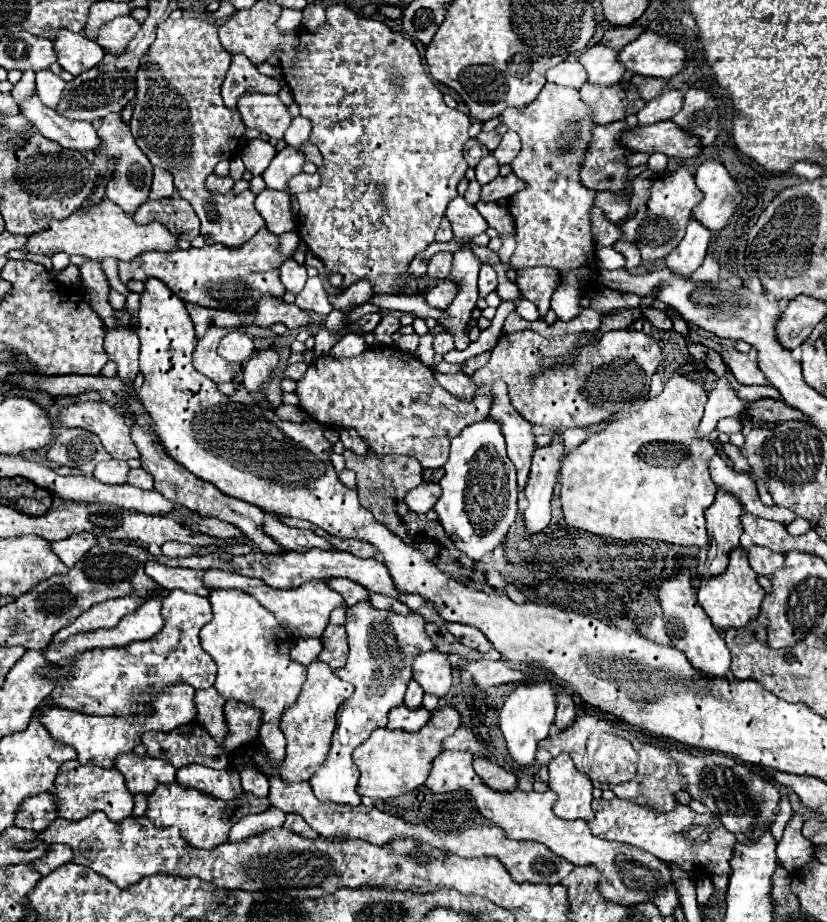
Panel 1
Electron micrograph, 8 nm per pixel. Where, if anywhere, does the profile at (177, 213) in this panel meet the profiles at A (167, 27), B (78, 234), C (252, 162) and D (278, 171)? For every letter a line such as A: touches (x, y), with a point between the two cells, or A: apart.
A: touches (193, 211)
B: touches (167, 229)
C: apart
D: apart

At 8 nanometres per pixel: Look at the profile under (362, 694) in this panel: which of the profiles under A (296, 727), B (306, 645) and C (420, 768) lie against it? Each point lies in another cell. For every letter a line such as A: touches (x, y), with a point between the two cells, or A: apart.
A: touches (336, 720)
B: apart
C: touches (355, 763)

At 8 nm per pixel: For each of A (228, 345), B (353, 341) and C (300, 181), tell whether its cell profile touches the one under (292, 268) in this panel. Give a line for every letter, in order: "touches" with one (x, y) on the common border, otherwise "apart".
A: apart
B: apart
C: apart

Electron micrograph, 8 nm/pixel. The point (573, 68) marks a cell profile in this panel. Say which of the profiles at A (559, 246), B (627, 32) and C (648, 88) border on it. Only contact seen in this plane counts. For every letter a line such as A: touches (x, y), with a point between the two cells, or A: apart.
A: touches (563, 85)
B: apart
C: apart

